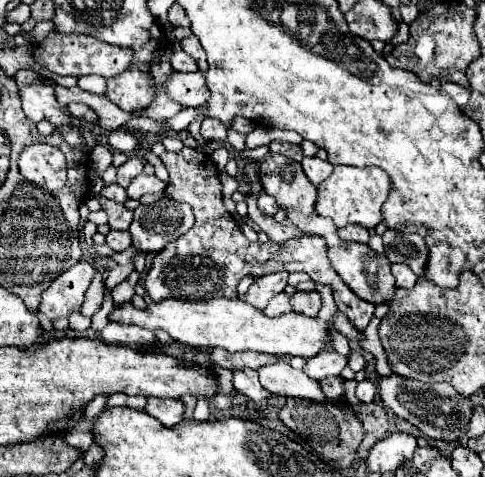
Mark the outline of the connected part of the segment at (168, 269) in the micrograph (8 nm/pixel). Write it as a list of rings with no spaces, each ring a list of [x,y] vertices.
[[[183,148],[179,154],[165,150],[161,154],[163,164],[169,170],[169,180],[167,186],[163,190],[163,194],[167,198],[175,198],[177,202],[187,202],[193,212],[195,212],[195,224],[189,230],[187,238],[179,238],[175,240],[173,248],[163,248],[157,252],[157,256],[153,258],[153,264],[145,276],[145,290],[147,294],[157,302],[157,300],[165,300],[165,298],[175,298],[175,300],[211,300],[211,298],[237,298],[237,284],[243,276],[253,274],[253,276],[263,276],[267,272],[279,272],[279,270],[287,270],[287,272],[305,272],[311,276],[313,282],[319,284],[327,284],[333,288],[333,296],[337,300],[337,308],[351,318],[351,322],[359,328],[365,330],[367,324],[373,318],[375,312],[375,304],[367,304],[365,300],[359,300],[359,296],[355,296],[347,284],[343,284],[343,280],[339,280],[339,274],[335,272],[335,268],[329,264],[327,258],[327,244],[321,236],[301,236],[301,238],[293,238],[287,242],[249,242],[241,228],[237,226],[235,218],[227,212],[225,204],[223,204],[223,194],[221,194],[221,182],[219,182],[219,172],[213,164],[213,160],[193,148]]]

